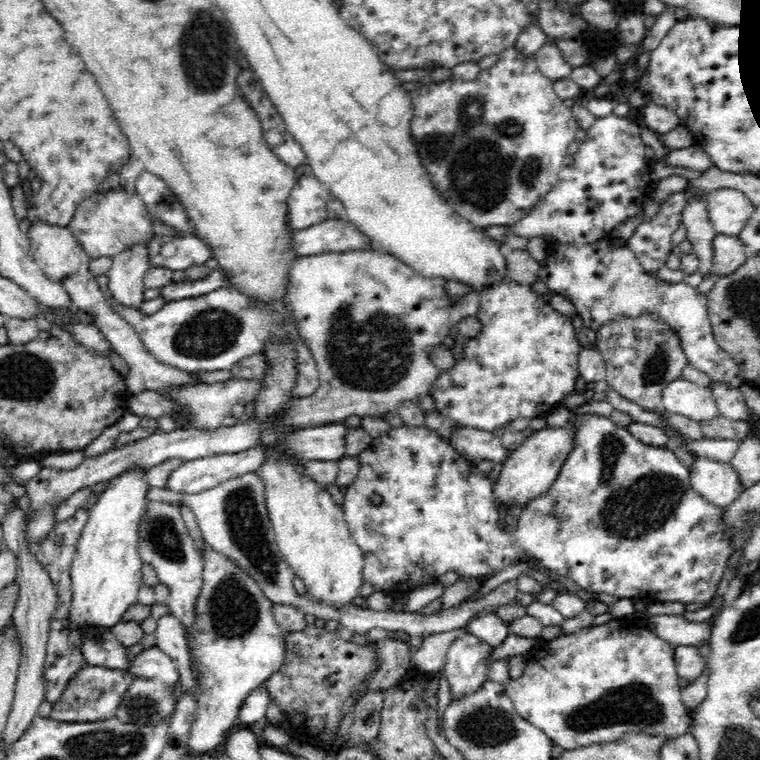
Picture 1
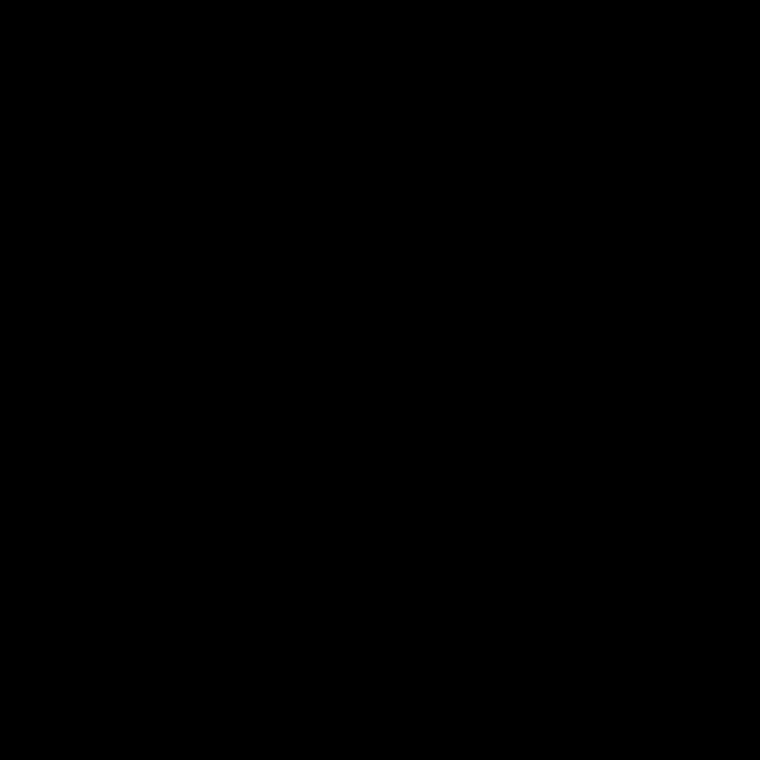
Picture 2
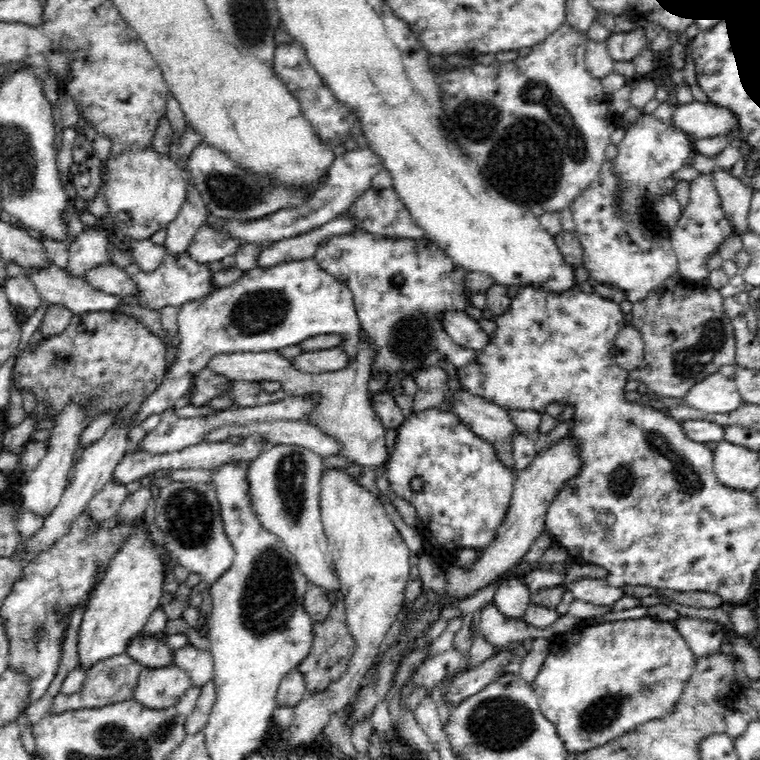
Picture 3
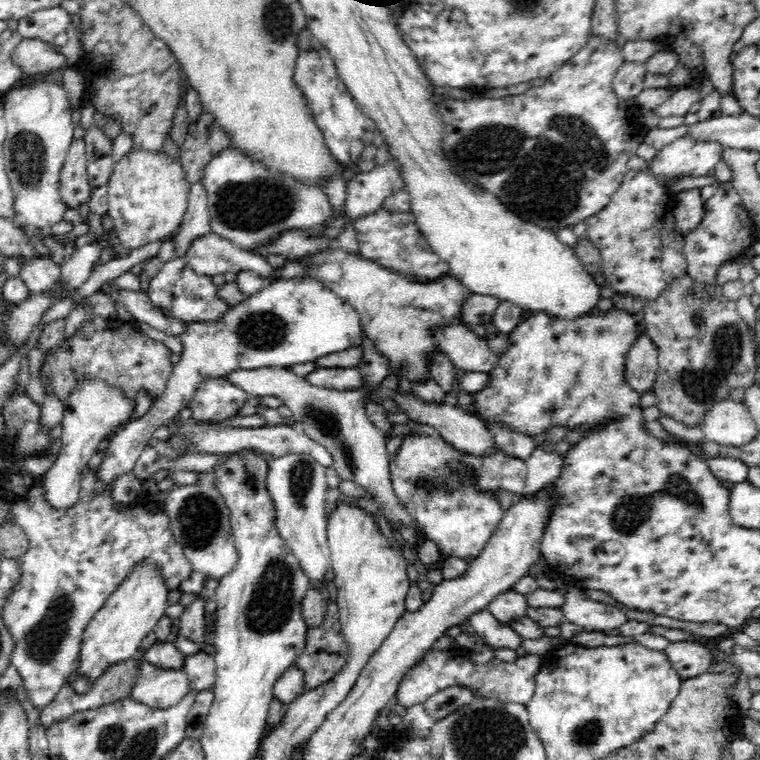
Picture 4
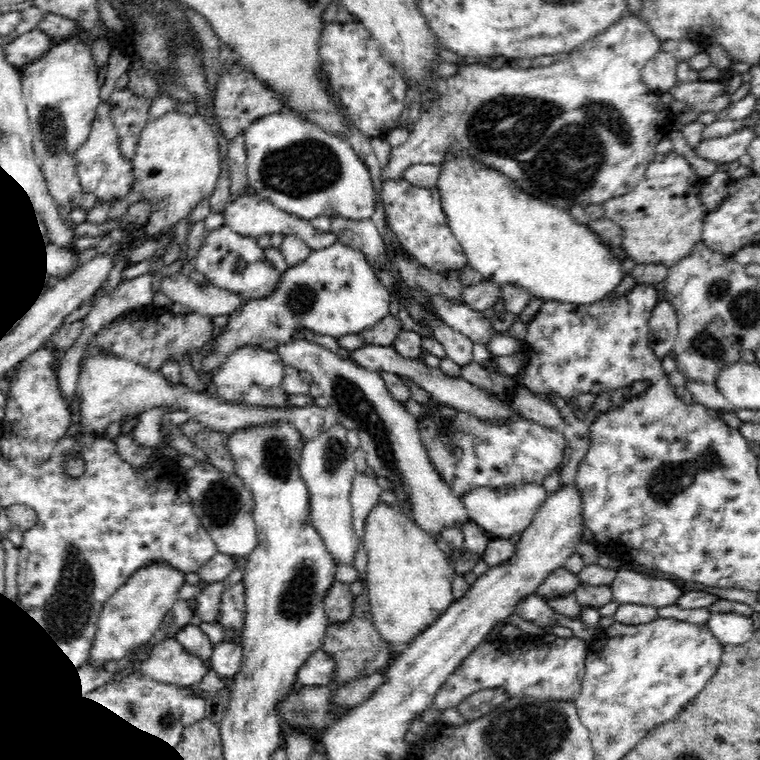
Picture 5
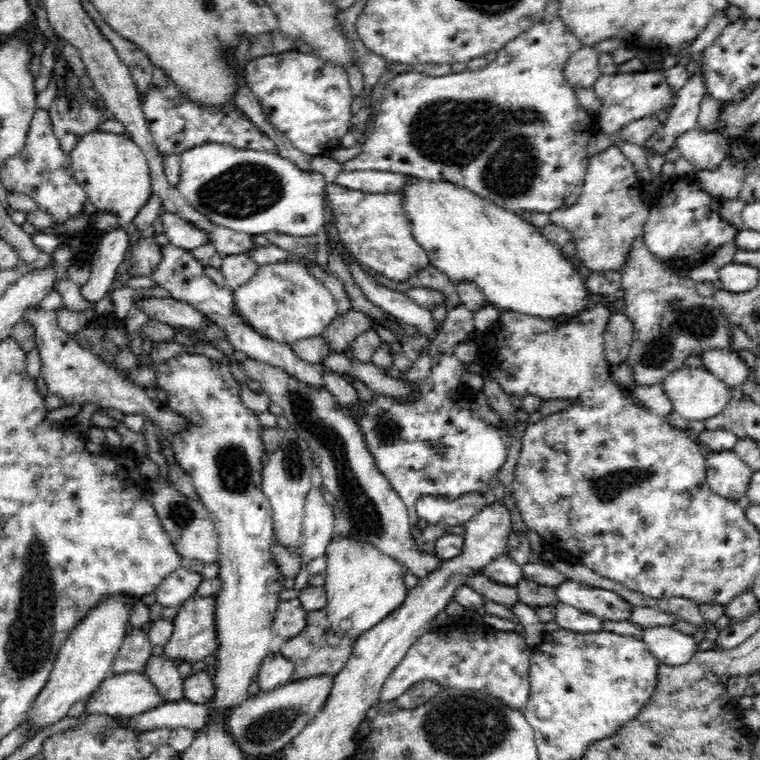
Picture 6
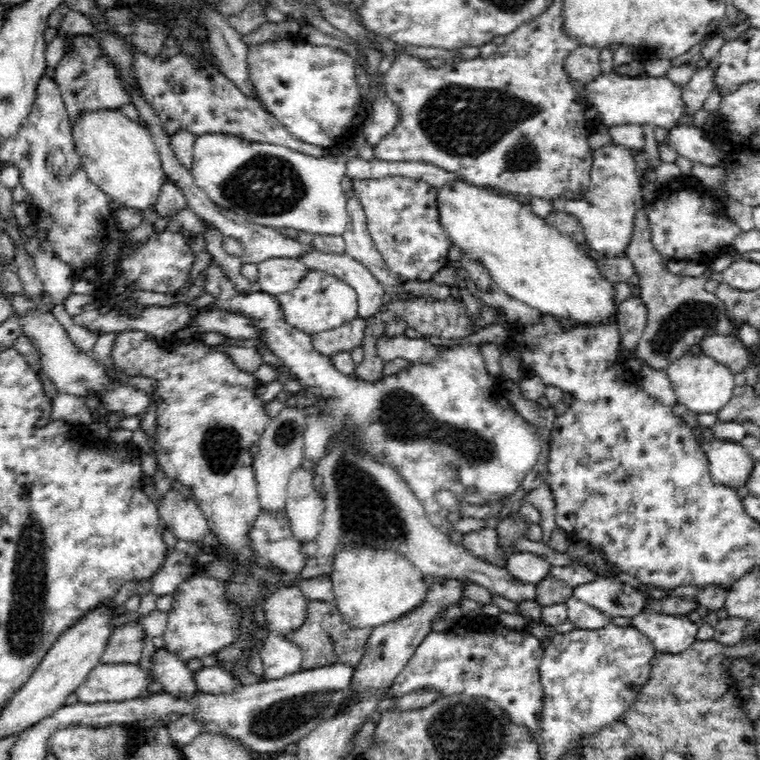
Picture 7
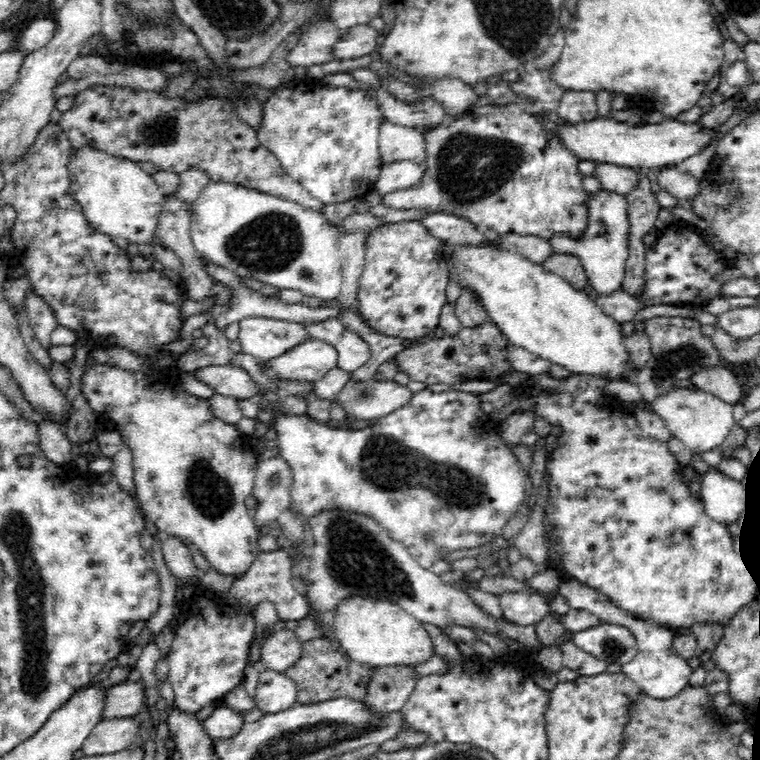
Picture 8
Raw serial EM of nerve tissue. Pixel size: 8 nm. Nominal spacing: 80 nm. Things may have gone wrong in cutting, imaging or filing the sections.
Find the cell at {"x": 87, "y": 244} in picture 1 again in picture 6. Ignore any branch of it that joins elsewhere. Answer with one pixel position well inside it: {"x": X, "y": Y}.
{"x": 115, "y": 174}

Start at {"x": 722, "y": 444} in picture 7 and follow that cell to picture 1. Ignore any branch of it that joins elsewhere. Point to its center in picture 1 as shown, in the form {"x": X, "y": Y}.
{"x": 717, "y": 482}

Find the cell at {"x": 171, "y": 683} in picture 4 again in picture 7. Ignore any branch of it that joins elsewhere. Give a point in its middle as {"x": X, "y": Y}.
{"x": 110, "y": 682}

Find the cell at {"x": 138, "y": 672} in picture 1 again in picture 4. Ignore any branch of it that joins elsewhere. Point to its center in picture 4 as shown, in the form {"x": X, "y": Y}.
{"x": 202, "y": 669}

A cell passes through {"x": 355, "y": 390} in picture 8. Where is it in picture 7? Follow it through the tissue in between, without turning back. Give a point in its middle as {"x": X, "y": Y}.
{"x": 418, "y": 351}

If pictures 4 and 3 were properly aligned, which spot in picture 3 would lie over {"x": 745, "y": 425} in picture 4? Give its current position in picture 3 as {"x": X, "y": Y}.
{"x": 727, "y": 392}

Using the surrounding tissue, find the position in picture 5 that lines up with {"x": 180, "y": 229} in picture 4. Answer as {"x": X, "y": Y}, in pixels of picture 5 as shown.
{"x": 221, "y": 196}

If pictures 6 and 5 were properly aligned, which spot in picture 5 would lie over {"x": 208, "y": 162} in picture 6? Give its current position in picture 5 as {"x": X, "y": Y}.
{"x": 275, "y": 133}

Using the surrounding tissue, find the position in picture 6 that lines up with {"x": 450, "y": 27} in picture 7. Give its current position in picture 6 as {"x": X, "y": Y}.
{"x": 437, "y": 42}

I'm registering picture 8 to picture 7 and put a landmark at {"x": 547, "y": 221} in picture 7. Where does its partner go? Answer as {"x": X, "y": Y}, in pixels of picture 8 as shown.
{"x": 548, "y": 268}

